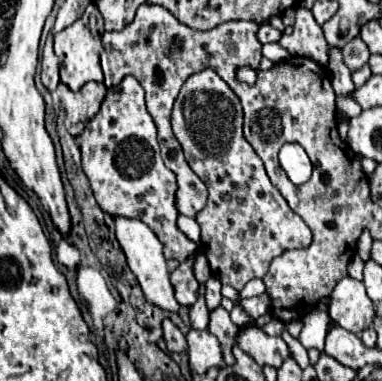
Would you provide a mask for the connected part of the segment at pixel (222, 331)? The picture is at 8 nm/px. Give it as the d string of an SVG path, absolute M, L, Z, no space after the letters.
M215 308L211 314L209 314L209 328L207 328L213 336L219 338L221 342L221 348L223 348L223 360L225 364L233 364L235 358L231 354L231 348L233 348L233 338L235 334L239 332L239 328L231 322L229 318L229 312L225 308Z

